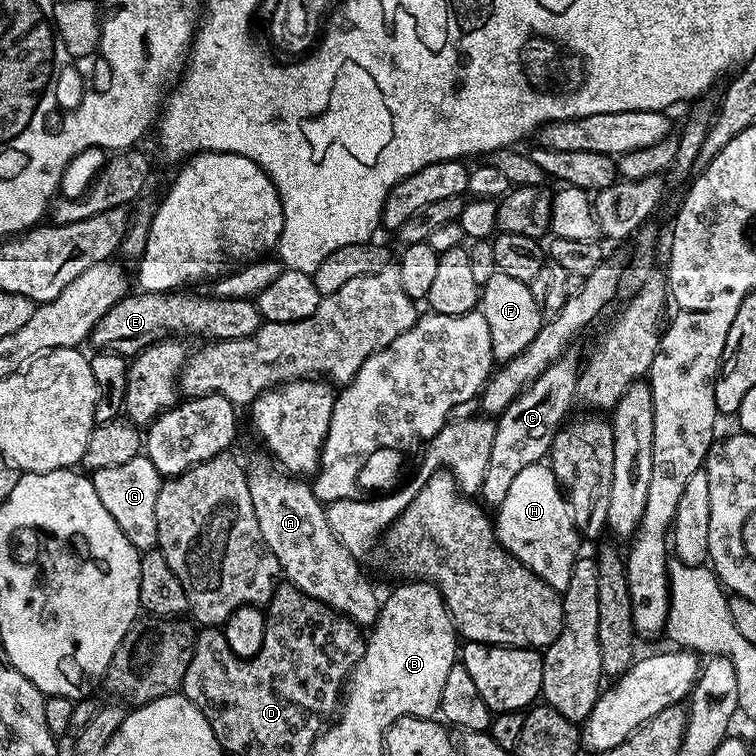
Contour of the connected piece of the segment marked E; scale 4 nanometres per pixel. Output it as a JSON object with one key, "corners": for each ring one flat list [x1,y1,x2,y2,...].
{"corners":[[192,290,175,292,142,292,123,296,94,326,90,337,93,349,113,352,125,358,136,356,151,344,168,338,201,336,201,341,250,338,261,326,255,299,243,296,195,296]]}

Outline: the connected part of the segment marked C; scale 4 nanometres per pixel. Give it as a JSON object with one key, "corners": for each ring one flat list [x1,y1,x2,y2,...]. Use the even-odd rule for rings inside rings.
{"corners":[[565,353,555,360,506,408,500,417,497,417,494,445,478,493,485,507,499,507,506,498,515,475,526,466,541,463,549,455,553,438,560,425,565,423,567,416,571,413,570,408,573,408,575,403,579,371,573,354]]}

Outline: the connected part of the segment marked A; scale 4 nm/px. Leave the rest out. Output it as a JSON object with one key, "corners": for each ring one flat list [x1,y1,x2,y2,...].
{"corners":[[264,454,257,460,247,461,246,471,250,486,250,502,254,502,254,514,258,518,258,530,262,530,266,546,272,551,274,558,278,558,283,579,305,592,310,598,322,602,343,616,348,616,356,624,375,624,376,616,380,612,381,597,376,597,371,582,364,577,364,572,360,569,361,561,344,549,342,542,330,528,325,505,312,493,311,483,281,470,275,460]]}

